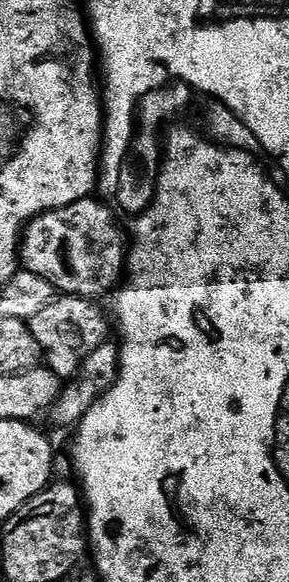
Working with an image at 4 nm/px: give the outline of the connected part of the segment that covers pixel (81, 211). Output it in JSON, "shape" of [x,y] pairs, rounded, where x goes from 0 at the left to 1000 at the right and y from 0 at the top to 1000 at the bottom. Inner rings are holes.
{"shape":[[[298,337],[242,354],[100,376],[76,402],[76,423],[69,416],[73,462],[138,474],[215,509],[325,515],[336,505],[360,503],[381,491],[394,455],[426,448],[429,409],[398,369],[343,347]]]}

